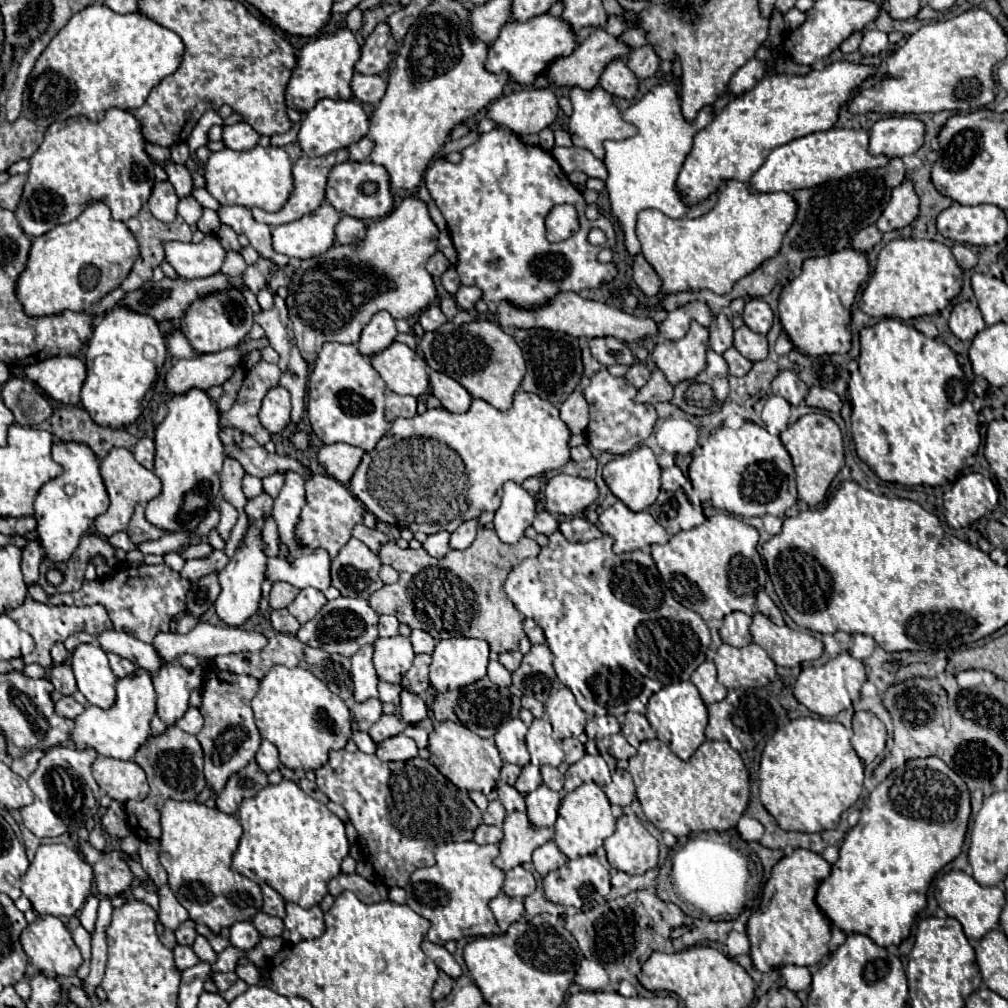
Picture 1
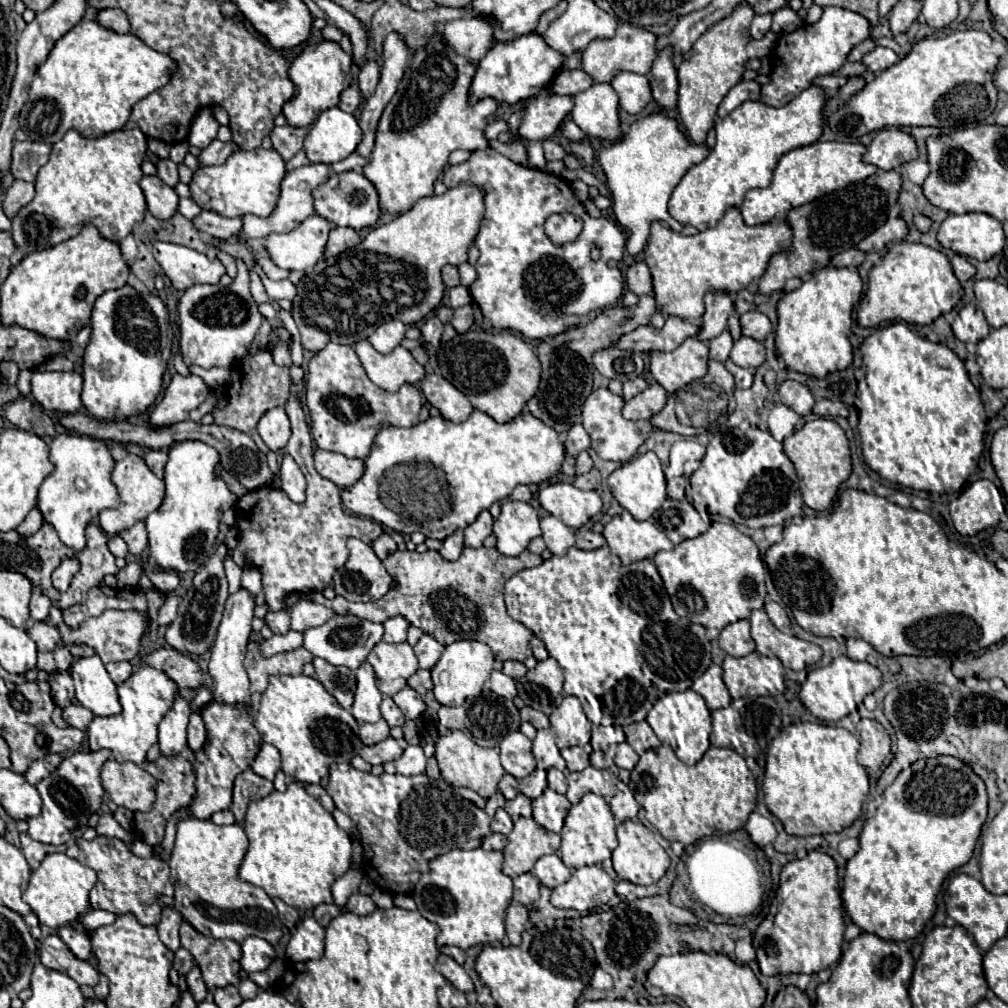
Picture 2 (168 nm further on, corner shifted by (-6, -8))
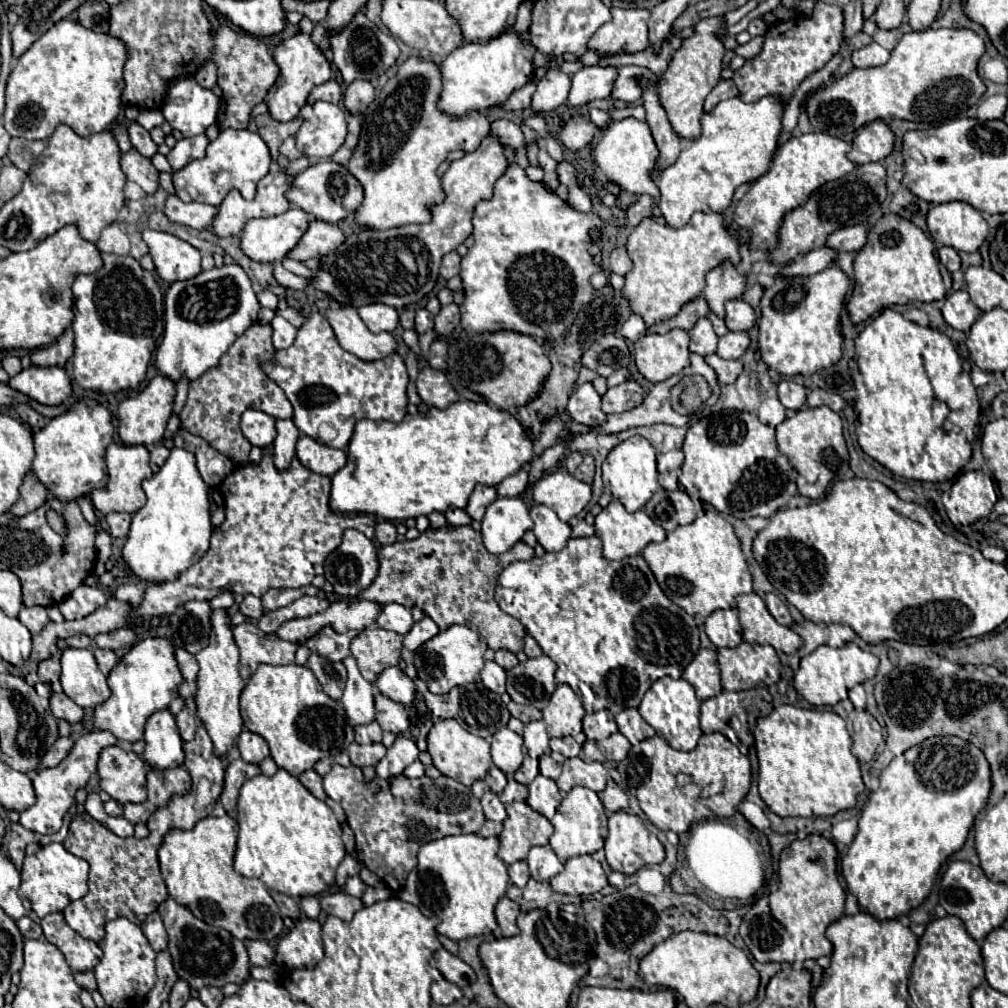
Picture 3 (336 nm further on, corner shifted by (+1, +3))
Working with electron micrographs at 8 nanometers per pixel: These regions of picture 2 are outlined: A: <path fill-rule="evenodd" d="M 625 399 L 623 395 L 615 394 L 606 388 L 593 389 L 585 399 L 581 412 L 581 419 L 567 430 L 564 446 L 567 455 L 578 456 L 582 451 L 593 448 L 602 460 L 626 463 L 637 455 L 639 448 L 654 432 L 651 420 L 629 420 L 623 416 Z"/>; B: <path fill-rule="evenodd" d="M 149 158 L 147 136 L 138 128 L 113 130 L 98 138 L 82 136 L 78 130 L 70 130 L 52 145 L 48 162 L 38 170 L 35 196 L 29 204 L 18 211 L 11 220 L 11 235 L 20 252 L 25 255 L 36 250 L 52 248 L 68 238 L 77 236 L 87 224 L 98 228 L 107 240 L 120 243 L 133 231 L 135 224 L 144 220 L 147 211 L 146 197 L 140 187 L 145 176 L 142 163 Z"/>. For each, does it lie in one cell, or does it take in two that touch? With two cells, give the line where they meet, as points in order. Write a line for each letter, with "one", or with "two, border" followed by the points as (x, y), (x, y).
A: two, border (580, 420), (590, 438), (591, 446)
B: one

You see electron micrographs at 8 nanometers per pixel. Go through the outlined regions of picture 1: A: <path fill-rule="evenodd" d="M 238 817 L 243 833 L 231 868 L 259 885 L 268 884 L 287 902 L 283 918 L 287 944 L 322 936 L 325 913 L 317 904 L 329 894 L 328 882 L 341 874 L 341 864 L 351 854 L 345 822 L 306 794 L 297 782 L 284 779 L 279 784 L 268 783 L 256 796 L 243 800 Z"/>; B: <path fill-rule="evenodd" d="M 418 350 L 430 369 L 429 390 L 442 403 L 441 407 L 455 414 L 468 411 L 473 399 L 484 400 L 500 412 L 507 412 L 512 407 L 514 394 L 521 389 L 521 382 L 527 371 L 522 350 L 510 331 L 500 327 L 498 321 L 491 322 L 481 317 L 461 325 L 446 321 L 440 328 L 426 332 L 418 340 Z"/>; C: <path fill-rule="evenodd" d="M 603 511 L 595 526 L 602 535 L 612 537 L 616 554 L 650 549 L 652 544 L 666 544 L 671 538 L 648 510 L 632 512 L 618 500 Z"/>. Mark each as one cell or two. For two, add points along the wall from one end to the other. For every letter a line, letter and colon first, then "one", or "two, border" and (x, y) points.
A: two, border (287, 902), (292, 901), (303, 907), (316, 905)
B: two, border (430, 370), (441, 371), (449, 375), (473, 398)
C: one

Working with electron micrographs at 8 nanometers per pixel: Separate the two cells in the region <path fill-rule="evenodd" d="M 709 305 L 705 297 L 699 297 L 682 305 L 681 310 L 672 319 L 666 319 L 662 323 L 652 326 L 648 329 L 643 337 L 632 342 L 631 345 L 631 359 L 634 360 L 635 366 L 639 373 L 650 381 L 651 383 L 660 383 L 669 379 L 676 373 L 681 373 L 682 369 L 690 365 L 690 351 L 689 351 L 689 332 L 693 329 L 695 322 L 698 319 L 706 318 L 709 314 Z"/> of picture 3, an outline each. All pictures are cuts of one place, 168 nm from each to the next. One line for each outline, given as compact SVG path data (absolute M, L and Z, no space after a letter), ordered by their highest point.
M699 295L699 297L693 299L693 301L682 305L679 313L674 315L672 319L666 319L666 321L654 325L648 329L648 331L664 334L671 331L671 329L678 328L690 332L690 329L693 329L695 326L695 322L698 319L706 318L709 312L709 305L705 297Z
M671 329L667 333L655 333L647 330L643 337L632 342L631 359L634 360L635 366L639 373L651 383L660 383L669 379L676 373L681 373L682 369L690 365L689 351L689 332L683 329Z

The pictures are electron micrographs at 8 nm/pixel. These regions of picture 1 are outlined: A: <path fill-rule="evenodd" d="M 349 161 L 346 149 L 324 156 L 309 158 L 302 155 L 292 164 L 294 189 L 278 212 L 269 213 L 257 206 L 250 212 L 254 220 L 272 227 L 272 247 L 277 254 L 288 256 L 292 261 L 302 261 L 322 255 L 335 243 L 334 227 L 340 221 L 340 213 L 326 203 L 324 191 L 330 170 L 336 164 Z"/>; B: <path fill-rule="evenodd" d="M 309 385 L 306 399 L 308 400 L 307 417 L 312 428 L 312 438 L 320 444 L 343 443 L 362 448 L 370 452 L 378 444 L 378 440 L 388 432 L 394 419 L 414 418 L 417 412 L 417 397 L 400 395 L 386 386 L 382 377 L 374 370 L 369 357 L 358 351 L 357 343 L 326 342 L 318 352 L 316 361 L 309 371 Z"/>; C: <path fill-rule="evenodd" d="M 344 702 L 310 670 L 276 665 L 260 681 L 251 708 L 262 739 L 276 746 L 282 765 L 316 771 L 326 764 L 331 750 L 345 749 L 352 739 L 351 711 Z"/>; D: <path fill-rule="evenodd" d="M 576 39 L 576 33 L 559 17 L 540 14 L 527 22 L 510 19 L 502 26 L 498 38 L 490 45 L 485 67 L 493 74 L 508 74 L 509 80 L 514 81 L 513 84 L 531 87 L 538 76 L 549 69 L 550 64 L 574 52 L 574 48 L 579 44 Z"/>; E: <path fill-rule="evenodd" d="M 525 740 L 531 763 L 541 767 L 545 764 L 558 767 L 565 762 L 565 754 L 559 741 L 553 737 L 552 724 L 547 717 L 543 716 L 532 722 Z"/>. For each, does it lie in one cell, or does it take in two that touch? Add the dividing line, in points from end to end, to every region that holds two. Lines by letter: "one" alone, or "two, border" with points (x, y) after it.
A: two, border (324, 201), (298, 219), (272, 227)
B: one
C: one
D: one
E: one

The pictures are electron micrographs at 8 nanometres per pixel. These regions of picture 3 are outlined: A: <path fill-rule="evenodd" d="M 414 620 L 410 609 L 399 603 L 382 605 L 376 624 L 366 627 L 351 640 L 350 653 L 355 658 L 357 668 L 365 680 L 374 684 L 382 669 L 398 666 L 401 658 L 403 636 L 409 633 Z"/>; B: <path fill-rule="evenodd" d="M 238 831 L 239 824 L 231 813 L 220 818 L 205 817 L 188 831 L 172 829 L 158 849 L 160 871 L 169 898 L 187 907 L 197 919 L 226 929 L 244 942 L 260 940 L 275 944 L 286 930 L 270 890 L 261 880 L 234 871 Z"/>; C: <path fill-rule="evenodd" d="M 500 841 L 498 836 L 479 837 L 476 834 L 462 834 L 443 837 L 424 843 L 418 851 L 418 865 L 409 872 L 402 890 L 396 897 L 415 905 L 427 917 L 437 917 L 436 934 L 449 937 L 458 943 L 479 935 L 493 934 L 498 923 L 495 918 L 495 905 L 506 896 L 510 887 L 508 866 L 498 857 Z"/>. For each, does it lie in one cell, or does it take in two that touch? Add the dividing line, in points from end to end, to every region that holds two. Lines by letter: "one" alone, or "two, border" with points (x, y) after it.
A: two, border (375, 624), (389, 631), (402, 636)
B: one
C: one

